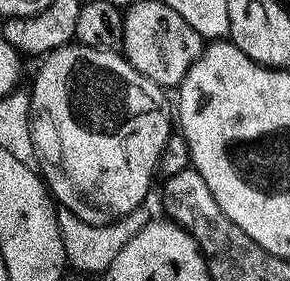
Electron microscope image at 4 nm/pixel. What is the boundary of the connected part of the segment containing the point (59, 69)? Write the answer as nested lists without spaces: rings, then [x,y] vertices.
[[[73,44],[55,53],[49,54],[41,62],[42,70],[34,81],[32,88],[32,120],[30,130],[34,132],[34,146],[38,152],[38,165],[41,176],[44,178],[53,199],[65,212],[74,214],[75,217],[90,225],[109,225],[119,221],[121,217],[127,217],[132,211],[143,208],[147,204],[146,196],[154,185],[154,172],[162,161],[162,152],[170,141],[170,132],[175,132],[176,117],[172,112],[172,101],[166,98],[167,90],[157,85],[155,81],[149,81],[136,67],[132,67],[121,52],[108,49],[93,49],[87,45]]]

